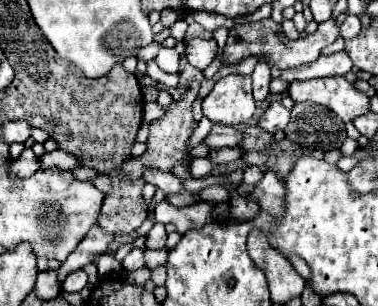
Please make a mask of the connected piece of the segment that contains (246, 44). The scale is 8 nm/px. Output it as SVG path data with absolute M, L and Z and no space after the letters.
M264 18L260 22L254 24L244 24L244 26L234 26L230 30L228 42L224 46L224 54L222 54L222 66L234 66L244 58L250 56L258 56L264 58L264 62L272 68L280 68L280 70L288 70L288 68L296 68L302 64L310 64L320 56L320 50L328 44L332 44L338 38L338 26L334 20L326 20L322 24L318 24L318 30L314 34L306 34L304 38L298 40L290 40L284 36L282 26L276 24L272 18Z

